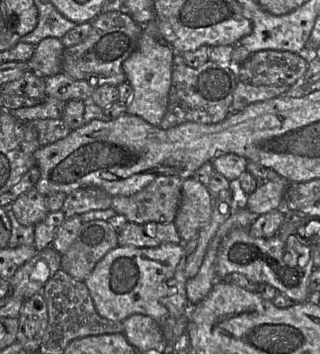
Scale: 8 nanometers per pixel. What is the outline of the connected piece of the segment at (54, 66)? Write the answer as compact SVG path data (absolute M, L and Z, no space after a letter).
M45 38L36 47L27 62L29 69L41 77L54 76L62 71L65 46L61 39Z

